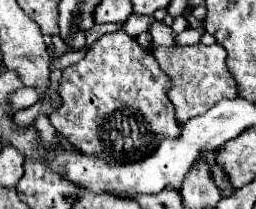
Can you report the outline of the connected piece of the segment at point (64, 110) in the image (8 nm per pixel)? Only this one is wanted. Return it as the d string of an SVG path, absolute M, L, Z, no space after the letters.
M117 30L113 34L103 34L77 64L63 70L59 80L59 96L63 106L49 114L55 130L67 138L67 142L83 154L95 154L107 162L137 162L149 156L161 140L177 138L181 126L175 118L175 108L167 98L171 90L171 78L159 68L151 50L145 50L127 32Z

